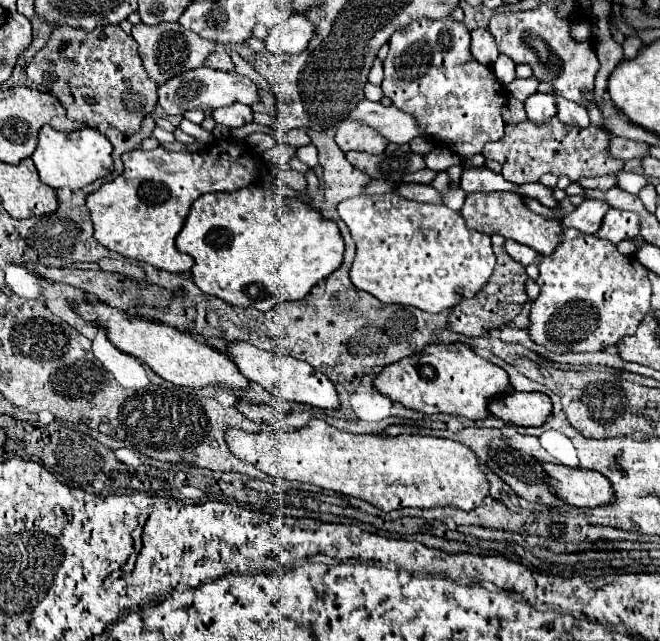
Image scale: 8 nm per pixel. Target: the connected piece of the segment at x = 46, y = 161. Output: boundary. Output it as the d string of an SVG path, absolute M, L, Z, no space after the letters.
M42 126L38 148L32 154L32 160L38 168L40 180L52 188L70 186L72 190L80 190L92 184L98 178L104 178L112 172L112 146L106 136L102 136L94 128L82 128L70 134L54 130L50 126Z

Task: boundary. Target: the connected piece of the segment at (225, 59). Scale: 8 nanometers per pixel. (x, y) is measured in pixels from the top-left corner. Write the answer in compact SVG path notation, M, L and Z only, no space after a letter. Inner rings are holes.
M218 48L216 52L212 52L206 60L206 66L208 68L214 68L214 70L226 70L226 72L234 72L234 64L228 56L228 52L224 48Z

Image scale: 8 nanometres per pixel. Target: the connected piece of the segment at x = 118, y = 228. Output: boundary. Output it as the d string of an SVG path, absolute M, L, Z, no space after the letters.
M222 140L212 144L210 150L196 154L170 152L162 146L156 150L138 148L124 154L122 162L124 172L86 198L94 222L94 238L108 250L166 272L188 272L194 264L192 256L178 252L174 246L174 238L194 200L206 192L234 192L260 182L260 158L246 142Z

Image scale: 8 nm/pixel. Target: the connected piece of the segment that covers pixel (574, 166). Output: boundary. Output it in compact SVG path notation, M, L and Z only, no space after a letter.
M552 118L550 124L534 124L524 120L520 124L506 124L506 134L498 142L488 142L482 150L486 160L496 160L502 164L502 176L514 184L538 182L546 172L554 176L568 176L572 182L578 178L594 178L604 174L614 174L622 170L622 160L614 160L606 154L610 132L588 126L578 128L574 124L562 124L558 118Z

